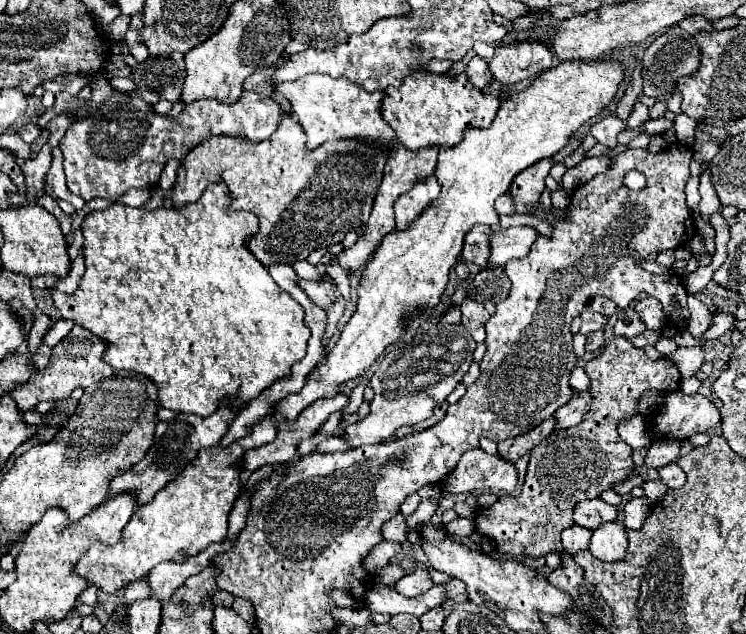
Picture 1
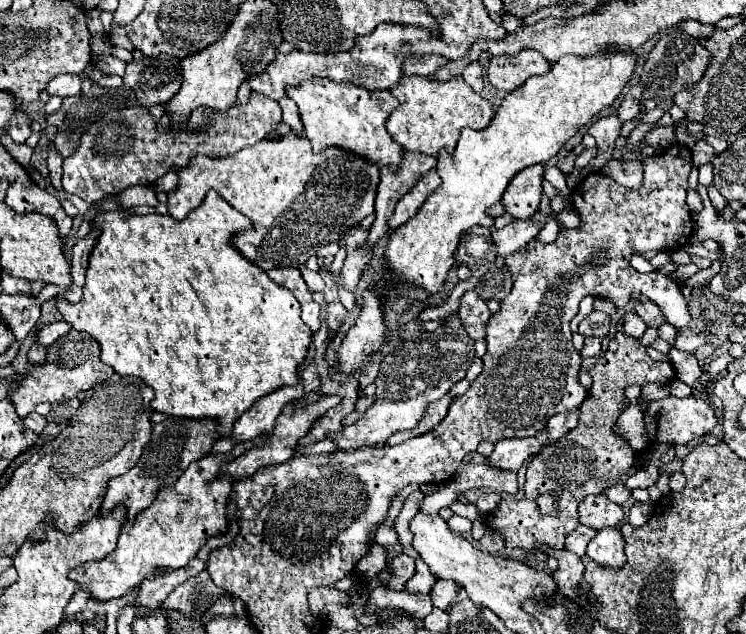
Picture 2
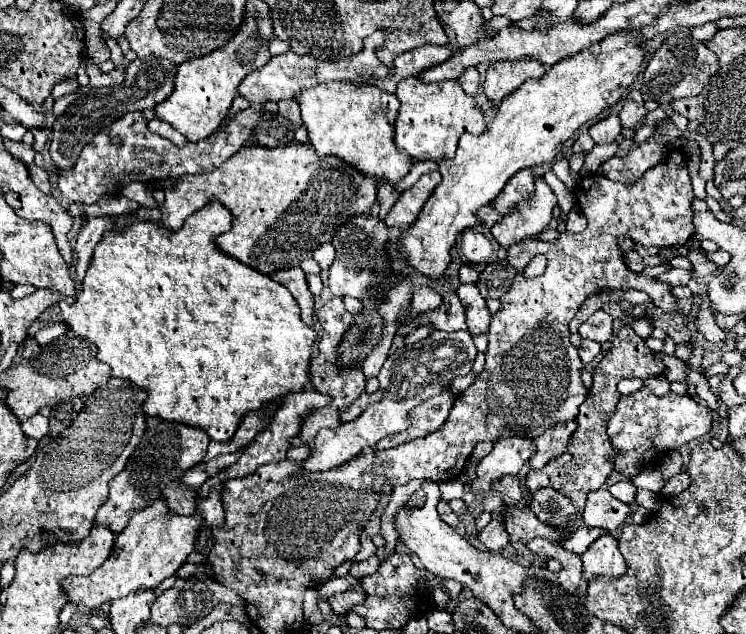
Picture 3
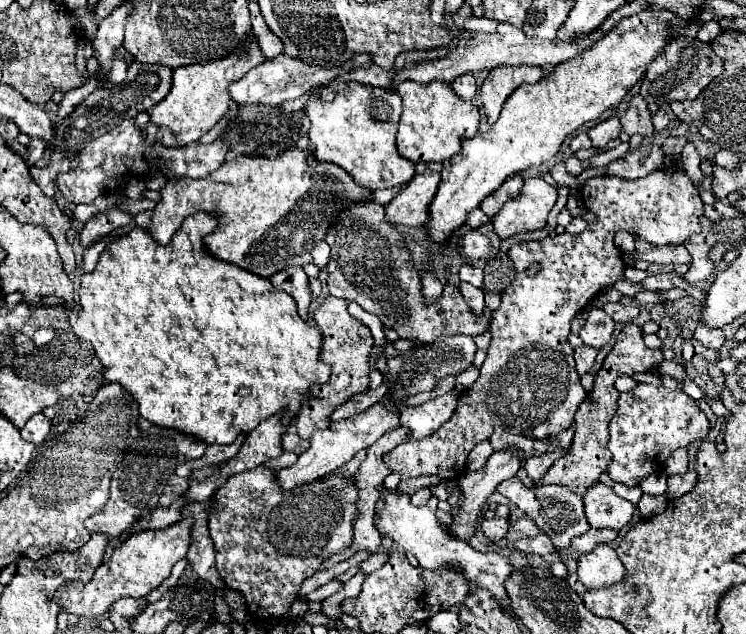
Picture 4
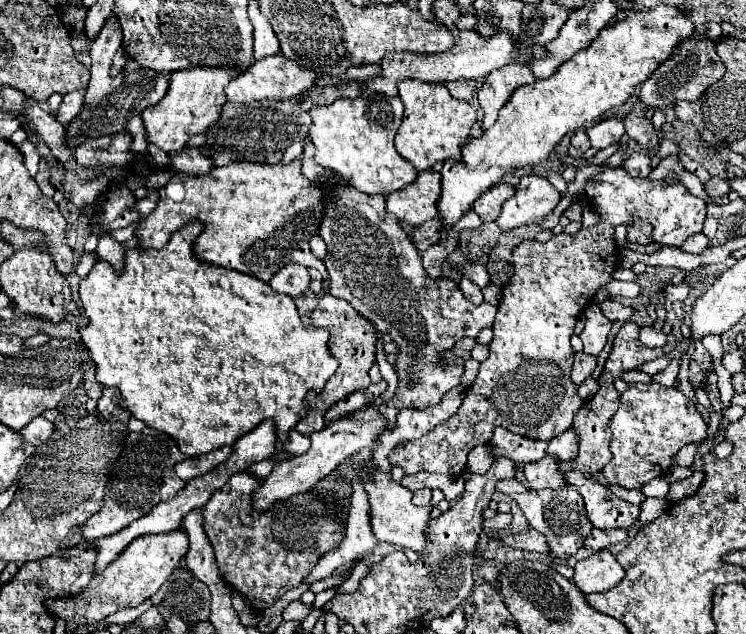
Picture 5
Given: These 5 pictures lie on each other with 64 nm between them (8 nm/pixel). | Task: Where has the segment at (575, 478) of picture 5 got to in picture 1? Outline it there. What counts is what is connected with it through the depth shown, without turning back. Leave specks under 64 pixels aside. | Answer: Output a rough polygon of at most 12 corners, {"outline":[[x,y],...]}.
{"outline":[[604,500],[578,502],[574,520],[596,530],[618,520],[618,506]]}

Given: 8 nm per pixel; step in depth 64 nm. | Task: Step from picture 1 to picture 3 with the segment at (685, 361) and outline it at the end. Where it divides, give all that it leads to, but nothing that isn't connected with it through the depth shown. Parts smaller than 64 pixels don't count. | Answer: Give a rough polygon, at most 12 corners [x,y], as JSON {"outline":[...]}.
{"outline":[[688,370],[688,380],[708,408],[718,412],[718,398],[702,374]]}

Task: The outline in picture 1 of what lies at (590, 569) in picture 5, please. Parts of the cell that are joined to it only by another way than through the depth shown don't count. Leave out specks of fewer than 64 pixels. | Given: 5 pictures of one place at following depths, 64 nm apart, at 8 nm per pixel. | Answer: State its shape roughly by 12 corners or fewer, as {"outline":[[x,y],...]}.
{"outline":[[626,526],[594,530],[588,550],[602,562],[626,556]]}

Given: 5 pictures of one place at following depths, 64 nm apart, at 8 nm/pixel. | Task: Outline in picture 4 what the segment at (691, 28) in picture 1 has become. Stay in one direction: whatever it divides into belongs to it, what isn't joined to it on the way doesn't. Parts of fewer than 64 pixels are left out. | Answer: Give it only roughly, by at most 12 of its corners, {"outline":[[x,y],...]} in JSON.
{"outline":[[704,22],[698,40],[712,42],[720,32],[718,22]]}

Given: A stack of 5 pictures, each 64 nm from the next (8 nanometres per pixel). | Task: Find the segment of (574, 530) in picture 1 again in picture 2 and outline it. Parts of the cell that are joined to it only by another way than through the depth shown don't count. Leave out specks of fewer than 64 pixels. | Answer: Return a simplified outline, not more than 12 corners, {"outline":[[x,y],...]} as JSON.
{"outline":[[578,526],[564,548],[582,556],[598,530]]}

